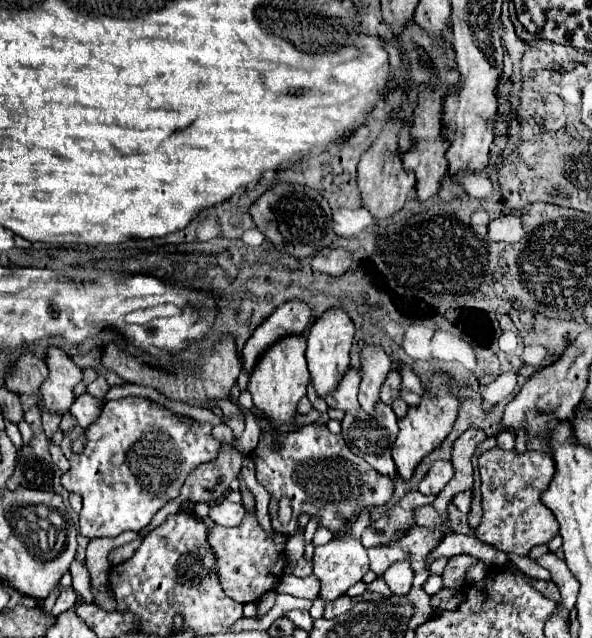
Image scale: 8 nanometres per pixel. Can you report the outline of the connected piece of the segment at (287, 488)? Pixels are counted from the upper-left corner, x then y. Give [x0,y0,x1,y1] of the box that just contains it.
[249,422,393,536]

